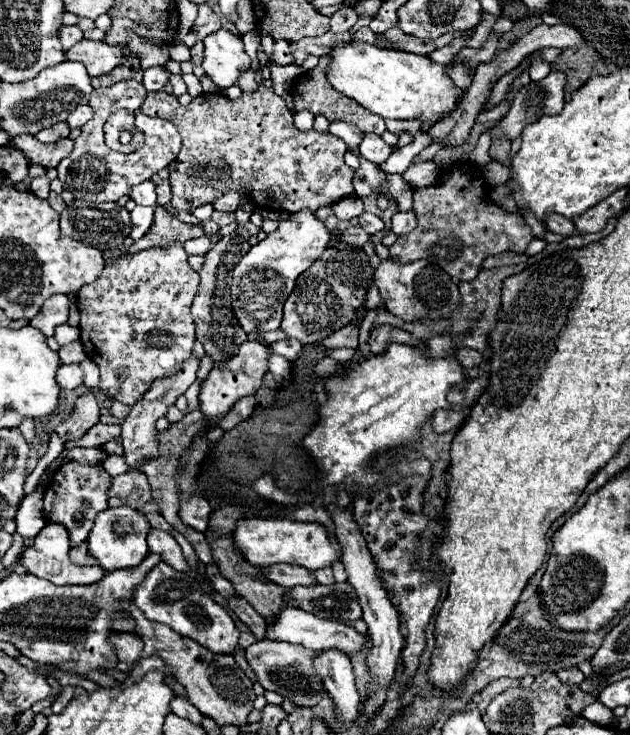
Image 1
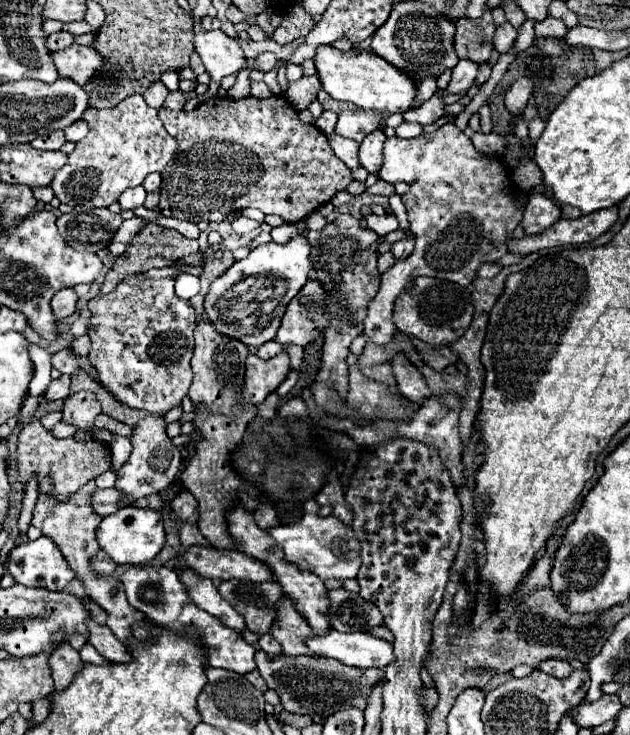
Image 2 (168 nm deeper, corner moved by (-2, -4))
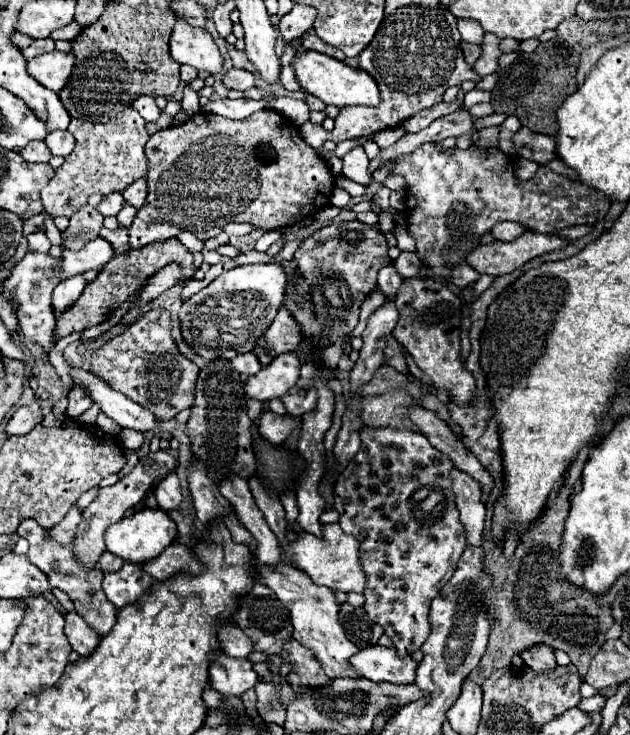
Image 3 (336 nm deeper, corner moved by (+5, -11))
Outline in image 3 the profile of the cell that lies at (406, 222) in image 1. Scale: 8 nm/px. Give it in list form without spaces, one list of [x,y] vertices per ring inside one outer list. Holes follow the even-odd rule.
[[[388,264],[388,266],[384,266],[384,268],[380,270],[380,274],[378,274],[378,286],[380,286],[382,294],[386,296],[386,300],[392,300],[392,298],[396,296],[396,290],[400,288],[402,280],[404,280],[404,278],[396,272],[394,264]]]

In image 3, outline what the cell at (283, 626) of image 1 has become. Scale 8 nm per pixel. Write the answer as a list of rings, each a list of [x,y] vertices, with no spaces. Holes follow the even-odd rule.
[[[370,646],[360,650],[350,658],[352,666],[372,682],[392,682],[392,684],[414,684],[414,672],[418,662],[412,656],[398,656],[394,648]]]

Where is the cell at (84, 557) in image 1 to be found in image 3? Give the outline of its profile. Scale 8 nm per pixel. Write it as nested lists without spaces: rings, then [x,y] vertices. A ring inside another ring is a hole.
[[[104,552],[100,558],[100,568],[102,572],[116,572],[124,566],[122,560],[118,560],[118,556],[110,556],[110,552]]]

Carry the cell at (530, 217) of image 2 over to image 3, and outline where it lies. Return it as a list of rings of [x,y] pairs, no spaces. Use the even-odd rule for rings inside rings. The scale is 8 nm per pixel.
[[[498,222],[492,230],[490,230],[490,234],[496,238],[496,240],[500,240],[500,242],[512,242],[514,238],[518,238],[522,232],[526,232],[528,228],[526,226],[522,226],[522,224],[518,224],[518,222]]]

